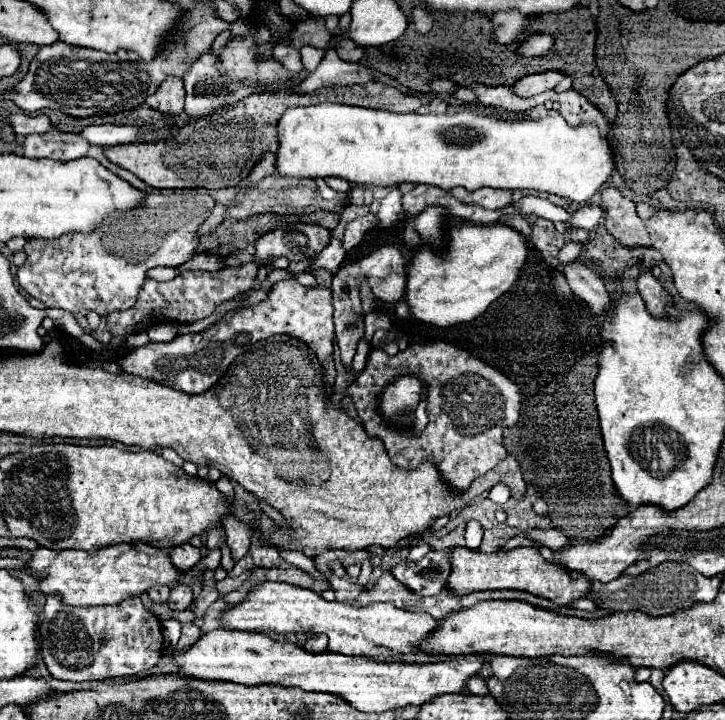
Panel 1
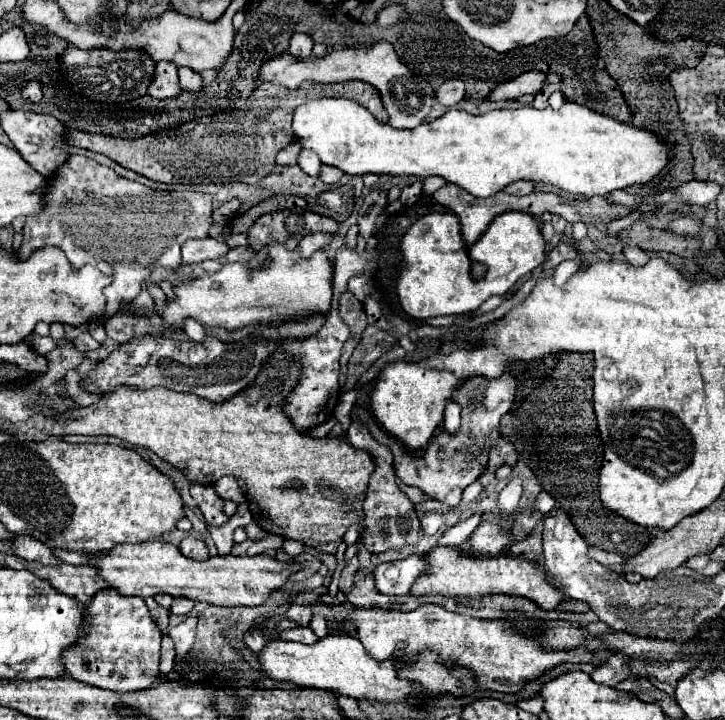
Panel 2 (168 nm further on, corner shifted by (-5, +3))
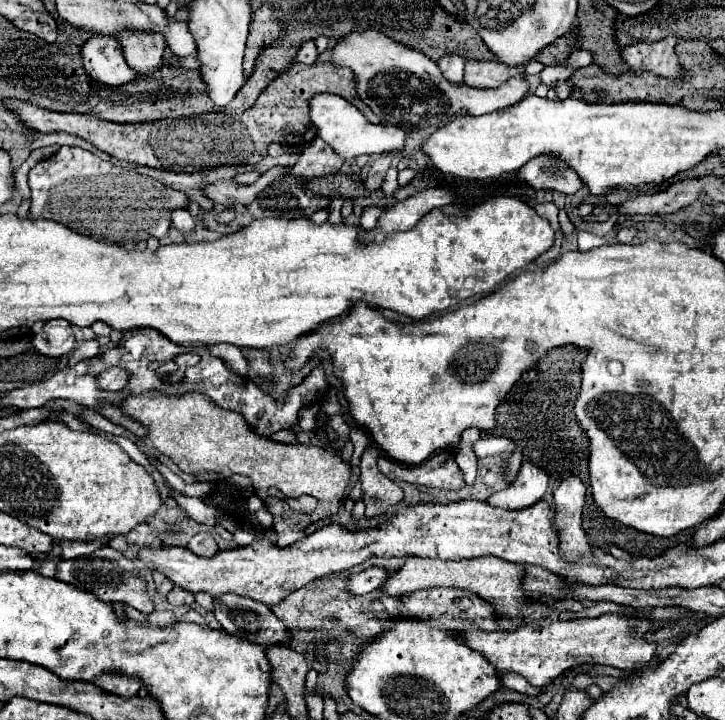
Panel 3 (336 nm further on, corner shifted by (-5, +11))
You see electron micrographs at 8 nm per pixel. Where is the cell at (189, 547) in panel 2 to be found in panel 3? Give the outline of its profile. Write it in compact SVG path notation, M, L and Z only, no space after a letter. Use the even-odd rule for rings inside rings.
M209 532L195 534L187 548L197 556L207 556L207 558L211 558L211 556L215 556L215 552L219 552L219 546L217 546L213 534L209 534Z

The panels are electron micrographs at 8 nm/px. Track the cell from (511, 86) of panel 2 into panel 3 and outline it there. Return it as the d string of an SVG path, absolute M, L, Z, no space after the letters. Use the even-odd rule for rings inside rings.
M465 60L465 84L475 88L497 88L507 78L523 72L525 66L507 68L503 64L495 64L489 60Z

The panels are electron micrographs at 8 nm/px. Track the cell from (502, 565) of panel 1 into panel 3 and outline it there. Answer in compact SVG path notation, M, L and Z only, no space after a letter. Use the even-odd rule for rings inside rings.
M411 556L405 560L405 564L395 574L389 574L387 584L383 584L379 590L383 590L383 594L387 594L387 596L401 596L401 594L415 592L421 588L431 588L431 586L461 588L461 590L473 592L475 596L487 600L493 606L503 604L505 618L517 618L519 612L523 612L525 618L531 618L537 624L543 624L547 618L545 614L541 614L543 608L531 606L527 602L527 598L523 596L523 590L521 590L521 582L523 582L523 566L499 560L495 556L473 558L473 560L433 560L433 558Z

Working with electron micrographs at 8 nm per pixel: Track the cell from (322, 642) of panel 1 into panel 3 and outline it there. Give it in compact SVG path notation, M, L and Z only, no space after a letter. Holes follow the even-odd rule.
M217 596L213 600L213 614L227 634L245 638L255 644L271 646L289 638L287 630L273 614L267 614L263 618L263 612L247 612L247 596Z

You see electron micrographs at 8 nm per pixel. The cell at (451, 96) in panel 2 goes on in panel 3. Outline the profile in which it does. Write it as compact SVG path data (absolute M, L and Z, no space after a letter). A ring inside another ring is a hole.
M443 56L439 58L439 68L443 72L443 76L449 80L449 82L463 82L463 64L465 60L461 56Z

